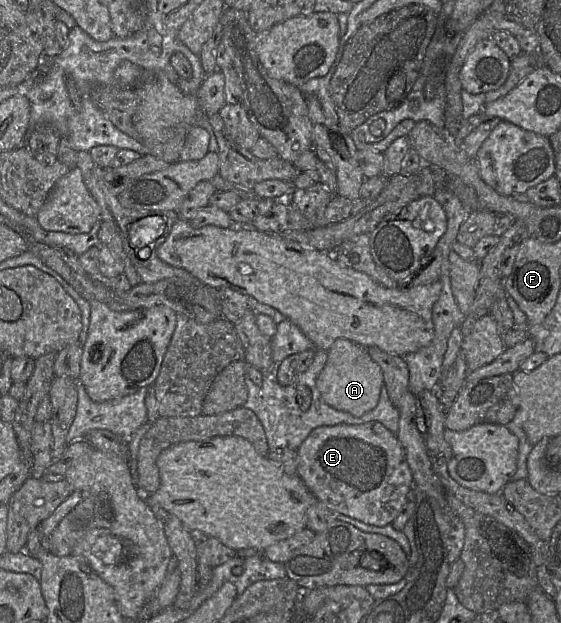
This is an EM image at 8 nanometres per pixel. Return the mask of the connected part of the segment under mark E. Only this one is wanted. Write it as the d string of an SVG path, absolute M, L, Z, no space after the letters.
M377 421L313 429L297 450L297 474L316 499L330 510L379 527L391 524L400 512L407 493L414 487L400 442L394 433Z

